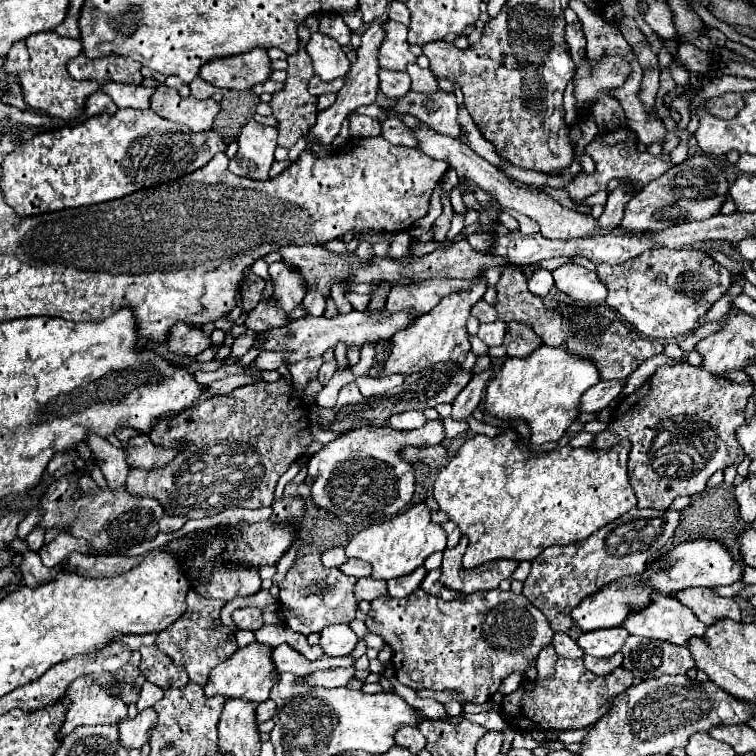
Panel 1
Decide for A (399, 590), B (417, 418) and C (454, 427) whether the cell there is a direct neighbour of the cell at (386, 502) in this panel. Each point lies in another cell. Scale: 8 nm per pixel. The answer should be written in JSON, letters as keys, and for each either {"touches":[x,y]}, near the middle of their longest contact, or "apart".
{"A":"apart","B":{"touches":[407,430]},"C":{"touches":[444,428]}}

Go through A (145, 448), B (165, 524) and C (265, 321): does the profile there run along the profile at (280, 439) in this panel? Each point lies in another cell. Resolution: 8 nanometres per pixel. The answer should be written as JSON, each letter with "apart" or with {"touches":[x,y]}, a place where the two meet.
{"A":{"touches":[159,447]},"B":{"touches":[177,515]},"C":"apart"}

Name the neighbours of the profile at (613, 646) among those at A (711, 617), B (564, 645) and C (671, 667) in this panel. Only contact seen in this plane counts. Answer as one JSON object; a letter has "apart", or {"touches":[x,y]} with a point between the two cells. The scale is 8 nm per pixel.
{"A":"apart","B":{"touches":[579,646]},"C":{"touches":[623,644]}}

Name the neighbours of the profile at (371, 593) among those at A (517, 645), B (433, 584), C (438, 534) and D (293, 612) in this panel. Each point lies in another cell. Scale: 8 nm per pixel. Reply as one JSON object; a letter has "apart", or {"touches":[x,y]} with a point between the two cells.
{"A":{"touches":[379,597]},"B":"apart","C":{"touches":[378,579]},"D":{"touches":[353,591]}}

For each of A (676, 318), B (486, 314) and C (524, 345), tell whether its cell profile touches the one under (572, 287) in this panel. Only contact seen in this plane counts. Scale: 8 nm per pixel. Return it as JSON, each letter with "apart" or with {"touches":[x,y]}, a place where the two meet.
{"A":{"touches":[603,283]},"B":"apart","C":"apart"}

